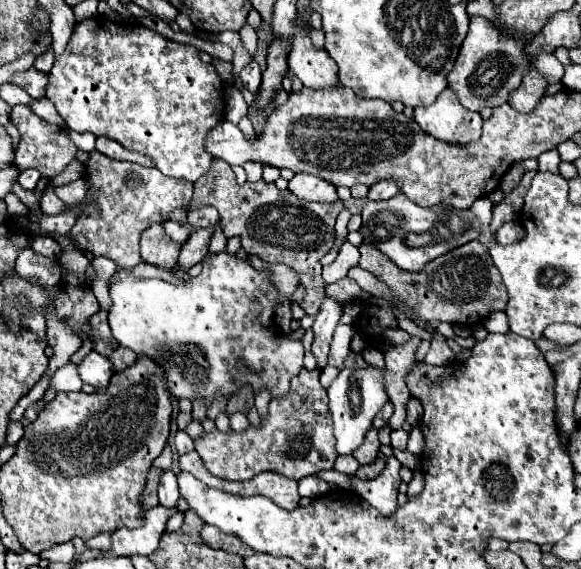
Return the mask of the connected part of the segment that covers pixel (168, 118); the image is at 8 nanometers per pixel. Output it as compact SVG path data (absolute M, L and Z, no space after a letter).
M103 16L83 20L75 26L65 52L51 70L45 98L55 104L59 116L71 130L107 136L127 150L153 158L165 176L191 182L203 176L213 162L203 150L203 138L207 136L207 130L223 120L225 114L223 84L215 68L201 62L197 48L171 42L141 24L117 24Z

